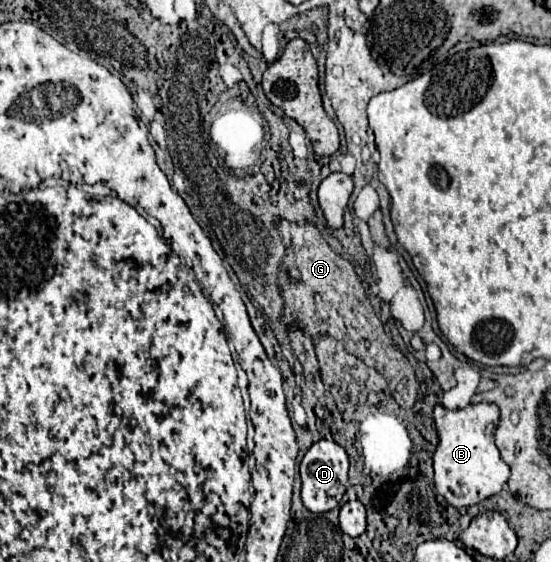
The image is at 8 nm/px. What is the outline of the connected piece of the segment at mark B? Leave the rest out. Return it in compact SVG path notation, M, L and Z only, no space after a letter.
M496 403L468 405L458 411L450 411L442 405L434 407L434 421L440 437L440 443L434 451L434 485L450 505L476 505L482 499L500 493L504 483L508 481L510 467L504 463L494 443L498 419L500 411Z

